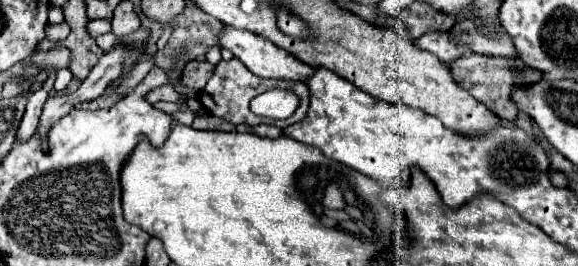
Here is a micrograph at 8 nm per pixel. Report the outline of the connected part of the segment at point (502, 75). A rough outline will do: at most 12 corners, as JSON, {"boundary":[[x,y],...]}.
{"boundary":[[471,53],[449,67],[461,87],[507,123],[507,93],[541,81],[521,57]]}

